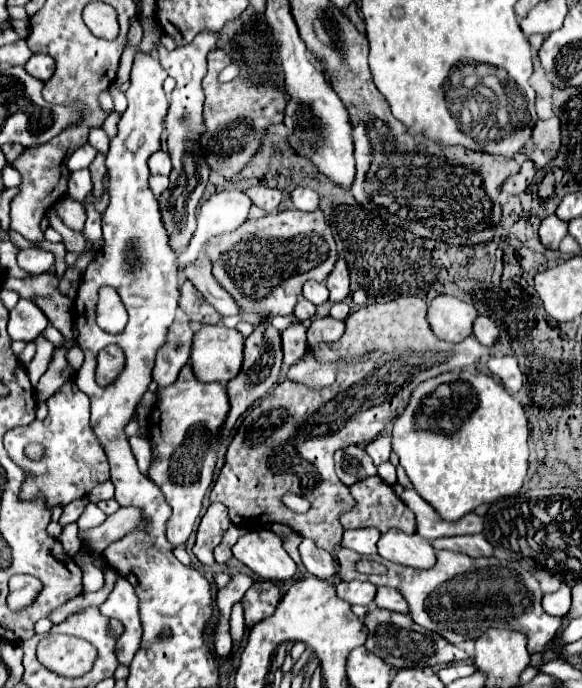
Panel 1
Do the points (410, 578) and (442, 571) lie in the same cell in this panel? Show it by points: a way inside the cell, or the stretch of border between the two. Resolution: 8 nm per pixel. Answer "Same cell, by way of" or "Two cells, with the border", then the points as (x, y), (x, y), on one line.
Same cell, by way of (405, 584)

